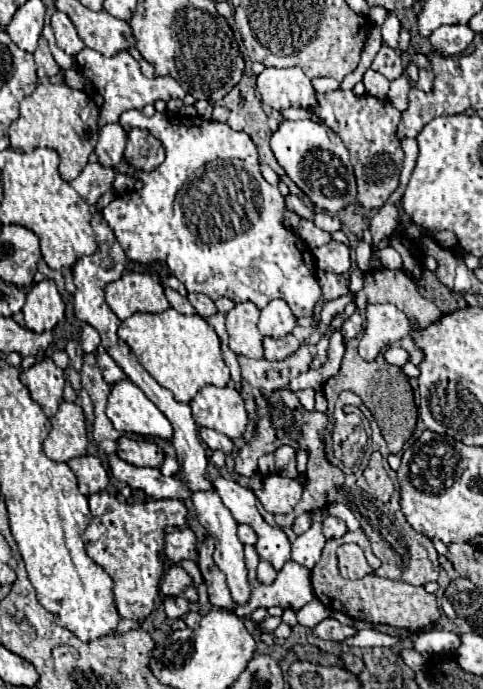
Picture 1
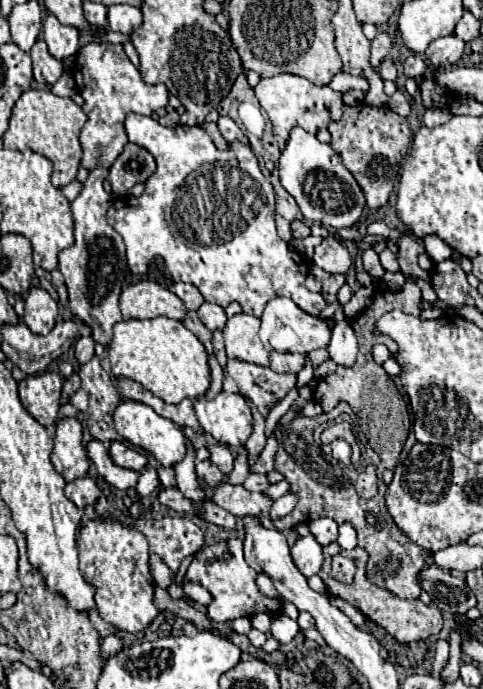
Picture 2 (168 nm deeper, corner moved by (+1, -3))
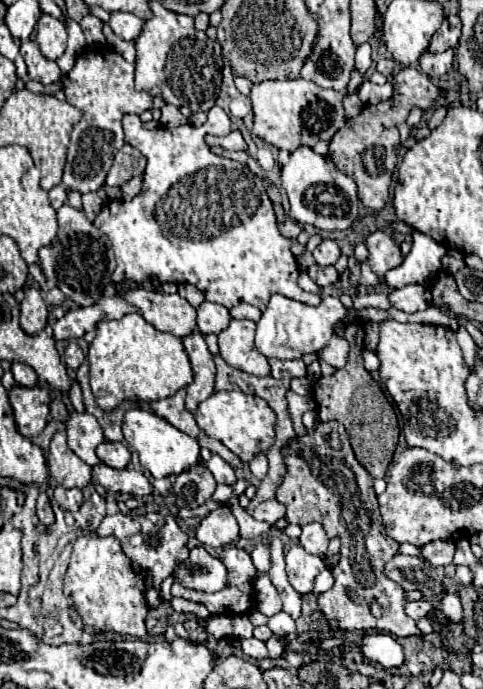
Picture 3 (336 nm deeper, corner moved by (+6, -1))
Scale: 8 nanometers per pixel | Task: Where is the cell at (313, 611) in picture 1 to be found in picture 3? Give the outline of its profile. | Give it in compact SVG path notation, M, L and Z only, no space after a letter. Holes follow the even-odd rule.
M260 575L254 583L254 589L256 589L256 603L260 613L264 613L266 617L272 617L282 611L282 599L268 575Z

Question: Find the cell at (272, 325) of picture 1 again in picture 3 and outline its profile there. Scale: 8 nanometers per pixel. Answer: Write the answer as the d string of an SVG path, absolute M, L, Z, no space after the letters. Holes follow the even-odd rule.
M272 295L256 327L256 347L266 357L276 359L300 359L306 353L318 353L334 335L334 325L340 323L346 315L348 309L340 303L338 297L322 297L318 307L308 307L284 295Z

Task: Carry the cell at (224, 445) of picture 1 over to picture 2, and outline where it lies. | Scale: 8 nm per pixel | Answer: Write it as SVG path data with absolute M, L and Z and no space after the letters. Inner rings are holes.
M211 441L209 443L209 453L211 453L211 461L221 469L221 473L229 475L233 471L233 455L225 445Z

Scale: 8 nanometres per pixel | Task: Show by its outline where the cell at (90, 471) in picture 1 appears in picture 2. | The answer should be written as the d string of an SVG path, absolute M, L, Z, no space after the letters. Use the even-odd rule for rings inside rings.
M91 477L75 479L75 481L67 483L67 487L65 487L65 497L71 503L75 503L79 509L83 509L87 505L95 505L99 495L101 495L101 491L97 489L97 485Z

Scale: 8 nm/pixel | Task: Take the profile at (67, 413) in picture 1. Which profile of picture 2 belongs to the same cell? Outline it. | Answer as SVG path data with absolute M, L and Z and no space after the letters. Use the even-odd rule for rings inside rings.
M63 419L61 423L57 423L51 463L67 483L85 477L89 469L87 451L81 437L81 423L77 419Z

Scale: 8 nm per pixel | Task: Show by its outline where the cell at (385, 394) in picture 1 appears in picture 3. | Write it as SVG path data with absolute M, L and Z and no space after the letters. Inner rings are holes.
M348 323L344 329L344 337L350 341L350 355L346 367L334 371L330 377L320 377L314 385L314 401L318 405L320 421L338 419L344 423L356 459L368 469L372 477L384 477L394 449L398 445L398 417L388 401L382 387L372 379L372 375L362 365L362 351L364 351L364 323Z

